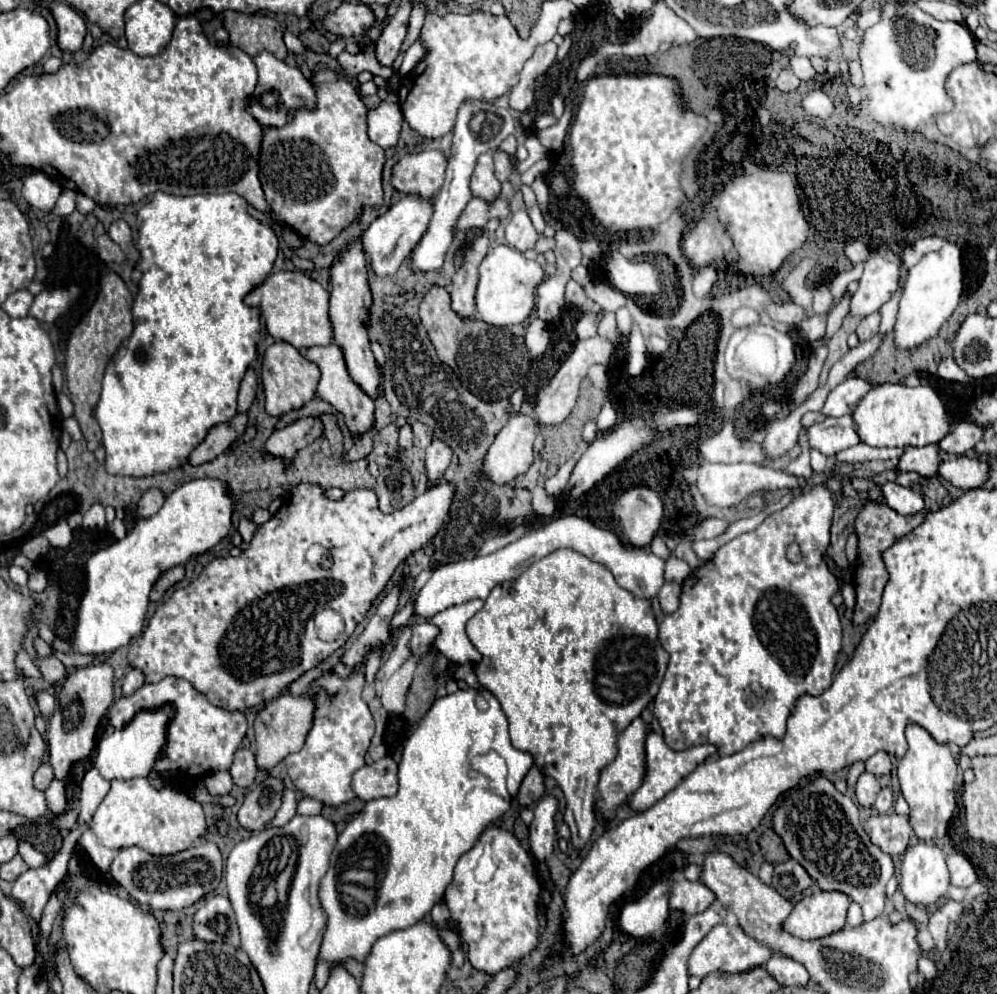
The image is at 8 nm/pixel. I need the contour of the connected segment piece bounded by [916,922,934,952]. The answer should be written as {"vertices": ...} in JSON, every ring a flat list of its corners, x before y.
{"vertices":[[916,922,916,926,920,928,920,934,918,934,918,942,920,942,920,946,922,946,922,950,924,952,928,952,928,950,932,950,934,948,934,940,932,940,932,936,930,936,930,932,926,930,926,926,922,926,920,922]]}

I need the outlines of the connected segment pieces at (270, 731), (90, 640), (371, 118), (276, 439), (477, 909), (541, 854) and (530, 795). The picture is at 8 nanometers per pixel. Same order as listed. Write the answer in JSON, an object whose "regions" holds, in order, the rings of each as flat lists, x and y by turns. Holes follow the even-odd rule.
{"regions":[[[282,692,274,700,266,702,254,720,254,732,256,732,256,762,258,768,270,770,280,760,284,760,288,754,298,752,306,740,306,732,310,732,310,724,314,720,314,698,308,694,292,696]],[[198,478,178,486,164,506,148,518,136,520,132,530,120,542,98,550,86,562,88,590,80,602,74,650,82,654,110,654,126,646,132,636,144,628,150,590,162,572,184,566,190,556,200,556,222,542,232,528,236,498,228,492,228,484,216,478]],[[392,92,386,100,374,110,368,112,368,136,382,148,390,148,398,142,398,134,402,128,402,112,398,104,398,96]],[[318,416,298,418,298,420,290,422,288,426,276,430,268,438,264,450,274,454,274,456,284,456,284,458,290,460,300,448,312,444,322,434,324,434,324,424]],[[488,826,482,832,478,844,458,860,456,870,454,870,454,880,450,882,450,886,444,892,444,902,450,910,452,926,458,932,458,936,464,940,464,944,468,946,468,960,476,970,496,974,496,972,504,970,510,962,518,960,520,956,524,956,532,948,536,948,536,944,538,944,538,920,536,920,538,892,540,892,540,882,536,878,534,860,530,858,530,854,520,846,520,842,516,840,516,836,512,832,508,832,500,826],[486,844,492,848,492,862,496,864,496,872,488,882,478,882,474,872,484,854]],[[544,796,540,804,534,808,534,820,530,824,530,854,544,862,552,856,554,850,554,838,556,838,556,826,554,826,554,814,558,810,558,802,552,796]],[[532,766,530,772,526,774,522,786,520,786,520,792,518,792,518,802,520,806,526,806,526,808,532,808,546,792,546,786,544,786,544,774,538,766]]]}

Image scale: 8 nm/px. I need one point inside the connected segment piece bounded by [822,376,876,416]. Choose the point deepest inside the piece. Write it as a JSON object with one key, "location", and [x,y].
{"location":[844,398]}

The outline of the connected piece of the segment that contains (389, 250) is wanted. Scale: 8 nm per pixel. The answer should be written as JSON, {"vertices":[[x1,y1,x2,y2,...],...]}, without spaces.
{"vertices":[[402,196,394,206,390,206,382,216,378,216,362,234,364,250,372,250,372,270,378,276,392,276,412,248,422,238,432,216,432,200,422,202,416,196]]}

